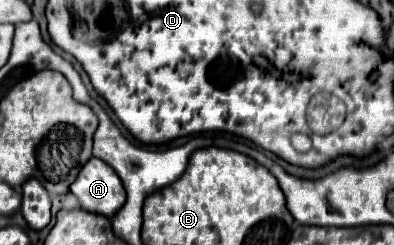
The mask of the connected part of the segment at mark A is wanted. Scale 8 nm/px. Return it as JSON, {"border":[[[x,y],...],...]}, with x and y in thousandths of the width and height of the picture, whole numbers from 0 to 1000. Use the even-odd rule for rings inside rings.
{"border":[[[231,645],[180,751],[180,784],[221,865],[282,890],[317,833],[317,767],[307,727],[251,645]]]}

